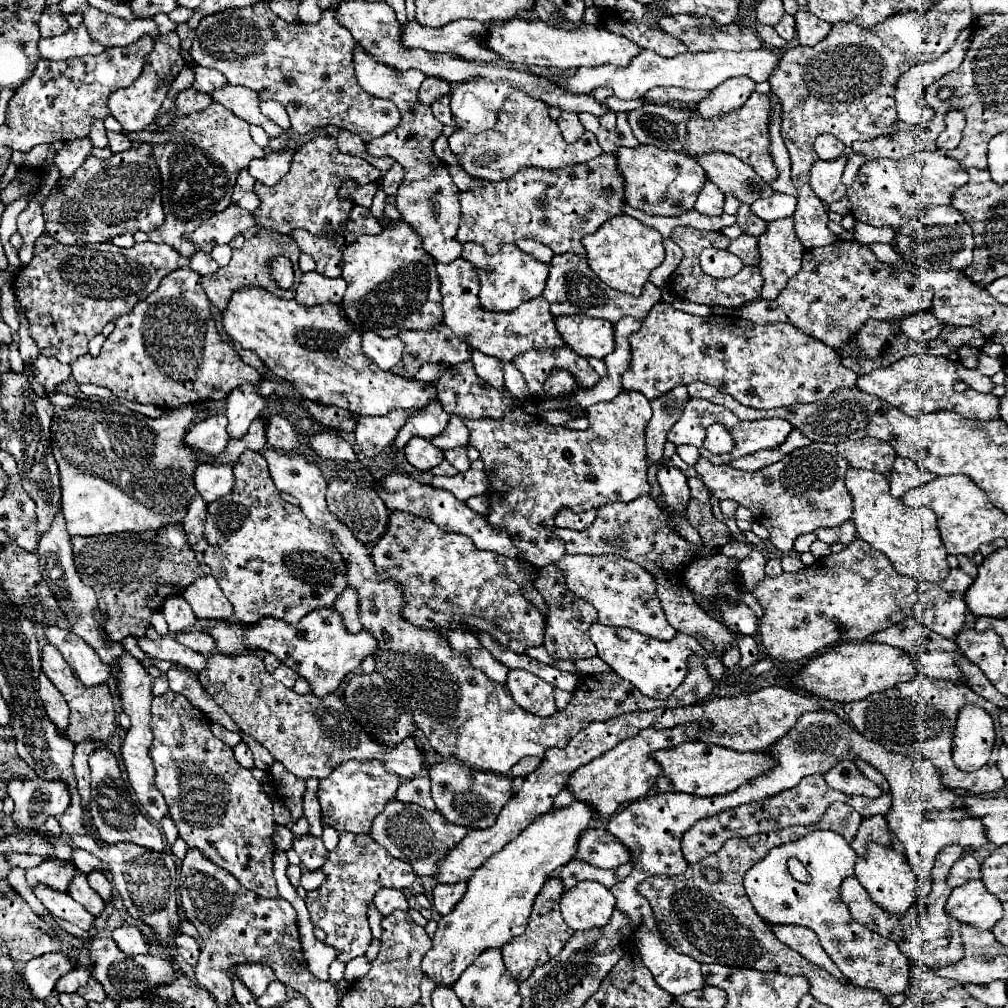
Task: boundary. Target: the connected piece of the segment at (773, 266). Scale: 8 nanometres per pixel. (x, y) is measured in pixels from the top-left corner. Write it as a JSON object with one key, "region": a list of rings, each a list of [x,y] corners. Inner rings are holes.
{"region":[[[792,217],[768,223],[768,229],[758,237],[760,275],[764,279],[762,299],[776,299],[788,279],[800,271],[804,247],[794,233]]]}

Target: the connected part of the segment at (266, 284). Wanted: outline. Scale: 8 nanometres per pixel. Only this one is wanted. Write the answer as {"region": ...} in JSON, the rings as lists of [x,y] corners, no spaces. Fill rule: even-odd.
{"region":[[[260,229],[254,237],[246,239],[240,249],[232,249],[232,261],[230,261],[226,267],[220,267],[216,273],[202,277],[202,287],[204,287],[208,299],[212,301],[212,305],[216,307],[216,311],[218,311],[220,315],[222,315],[222,311],[226,309],[226,305],[228,305],[232,293],[240,291],[242,287],[260,287],[260,289],[266,289],[266,291],[274,293],[276,297],[294,299],[296,287],[298,287],[298,283],[300,283],[300,279],[302,279],[302,271],[298,269],[298,255],[300,255],[300,249],[298,249],[298,245],[296,245],[296,241],[294,241],[292,237],[280,235],[280,233],[272,233],[272,231],[266,231],[266,229]],[[274,255],[284,255],[284,257],[288,257],[288,259],[292,261],[292,265],[294,265],[296,277],[294,277],[294,285],[292,285],[288,291],[280,289],[280,287],[270,279],[270,273],[268,273],[268,269],[266,269],[268,259],[274,257]]]}

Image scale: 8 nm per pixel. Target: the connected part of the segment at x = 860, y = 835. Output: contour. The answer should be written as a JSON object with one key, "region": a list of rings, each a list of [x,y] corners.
{"region":[[[874,815],[874,817],[864,819],[850,845],[856,853],[856,857],[860,859],[860,857],[866,857],[870,843],[878,843],[878,845],[884,845],[884,847],[892,845],[892,837],[890,837],[888,825],[886,825],[882,815]]]}

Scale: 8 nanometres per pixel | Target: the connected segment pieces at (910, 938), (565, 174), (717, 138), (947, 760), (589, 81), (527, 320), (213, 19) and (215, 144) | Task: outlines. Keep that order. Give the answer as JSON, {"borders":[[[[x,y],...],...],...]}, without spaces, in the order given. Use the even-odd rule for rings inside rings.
{"borders":[[[[950,845],[944,847],[938,855],[936,855],[936,877],[932,883],[932,893],[924,899],[914,901],[914,905],[902,913],[902,915],[890,915],[886,911],[882,911],[878,905],[874,905],[866,893],[866,889],[858,883],[856,877],[848,877],[842,883],[840,889],[840,899],[846,903],[852,919],[856,919],[858,923],[862,923],[866,929],[892,939],[894,943],[898,943],[900,951],[916,961],[922,961],[924,965],[930,967],[944,967],[944,965],[952,965],[960,959],[964,959],[964,947],[960,945],[960,921],[954,921],[946,911],[946,899],[952,893],[952,889],[948,889],[946,885],[946,875],[950,871],[950,867],[962,857],[964,847],[958,845]]],[[[602,153],[600,157],[586,161],[586,163],[576,163],[568,167],[560,167],[554,171],[544,171],[544,169],[522,169],[508,181],[500,183],[490,183],[486,181],[480,189],[476,191],[466,191],[460,193],[460,205],[462,205],[462,219],[460,219],[460,229],[458,229],[458,241],[476,241],[484,245],[486,253],[492,255],[496,253],[504,243],[516,243],[518,239],[534,239],[550,247],[554,253],[576,253],[584,255],[586,249],[582,247],[580,239],[588,233],[594,233],[604,221],[620,215],[620,207],[624,205],[624,193],[622,193],[622,177],[616,167],[616,157]]],[[[754,91],[740,109],[732,109],[732,113],[724,113],[724,117],[716,117],[716,121],[706,121],[704,117],[700,117],[700,113],[692,111],[688,125],[686,125],[688,135],[686,135],[684,149],[692,157],[700,157],[702,153],[714,153],[714,151],[730,153],[730,155],[738,157],[740,161],[748,163],[766,183],[772,183],[778,173],[776,173],[776,167],[768,153],[768,145],[770,145],[768,113],[770,113],[768,95],[762,95],[758,91]]],[[[918,675],[912,681],[904,681],[900,685],[894,685],[888,691],[874,693],[856,703],[844,703],[842,709],[856,731],[860,731],[864,737],[868,737],[872,741],[882,743],[888,751],[896,751],[896,753],[908,755],[908,757],[930,759],[944,773],[944,781],[952,789],[968,791],[972,795],[1000,791],[1006,781],[1002,779],[1002,773],[998,771],[996,765],[984,765],[978,771],[964,773],[964,771],[956,769],[952,763],[954,725],[956,725],[958,709],[964,705],[980,705],[980,707],[988,709],[988,713],[992,713],[992,709],[996,709],[996,705],[992,705],[984,697],[976,695],[966,685],[954,683],[954,681],[944,681],[944,679],[932,679],[928,675]]],[[[642,49],[626,67],[618,65],[598,65],[598,67],[580,67],[574,77],[568,81],[558,81],[566,85],[572,93],[590,93],[600,85],[608,85],[614,89],[614,95],[620,99],[642,99],[644,93],[658,85],[676,85],[684,89],[702,89],[712,91],[716,85],[730,77],[746,75],[752,81],[768,81],[774,73],[774,69],[780,65],[780,55],[772,49],[756,49],[756,51],[740,51],[740,53],[728,53],[728,51],[708,51],[708,53],[682,53],[672,59],[660,57],[658,53],[652,53],[648,49]]],[[[456,259],[452,263],[436,263],[436,273],[440,279],[440,295],[442,295],[442,309],[444,309],[444,323],[456,333],[456,337],[466,339],[472,349],[478,349],[486,355],[498,357],[504,363],[512,363],[516,355],[528,349],[542,349],[542,347],[562,347],[560,333],[554,327],[550,305],[544,297],[536,297],[532,301],[522,303],[516,311],[508,313],[490,313],[482,311],[478,305],[478,277],[474,267],[464,261]]],[[[258,3],[252,7],[228,9],[204,17],[196,27],[194,47],[190,49],[190,55],[194,53],[194,61],[198,65],[218,69],[228,79],[230,85],[244,85],[252,91],[258,91],[262,101],[274,99],[282,103],[288,111],[292,129],[298,133],[310,133],[318,127],[336,125],[362,137],[364,143],[370,143],[372,139],[382,137],[392,129],[396,129],[396,125],[400,123],[400,113],[392,101],[376,99],[364,89],[360,89],[352,69],[354,45],[356,41],[352,39],[348,29],[338,25],[334,9],[324,11],[324,17],[320,17],[316,25],[304,25],[304,23],[286,23],[270,11],[268,3]]],[[[220,103],[208,105],[208,109],[200,113],[176,117],[164,131],[176,131],[178,137],[162,145],[152,145],[152,157],[156,159],[162,179],[166,221],[150,233],[150,241],[166,243],[190,259],[196,247],[186,241],[184,235],[198,229],[204,219],[224,211],[232,203],[232,189],[240,169],[248,167],[252,159],[262,159],[266,153],[252,141],[249,124]]]]}

